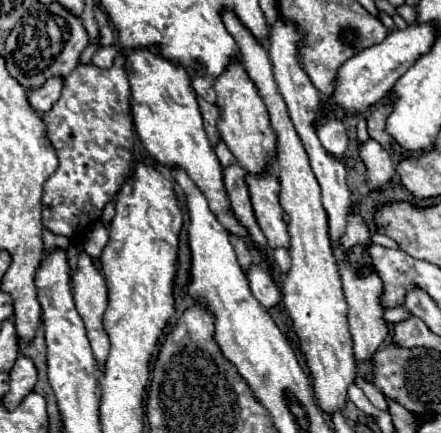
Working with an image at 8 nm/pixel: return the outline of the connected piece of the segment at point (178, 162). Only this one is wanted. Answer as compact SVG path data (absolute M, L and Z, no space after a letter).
M149 48L129 50L125 56L125 72L131 84L131 116L137 136L141 138L145 150L165 166L181 166L187 170L189 178L207 196L209 208L217 220L233 234L247 234L247 230L235 220L229 208L227 192L223 188L223 168L205 136L201 112L197 106L197 94L191 84L191 76L185 66L163 58Z

